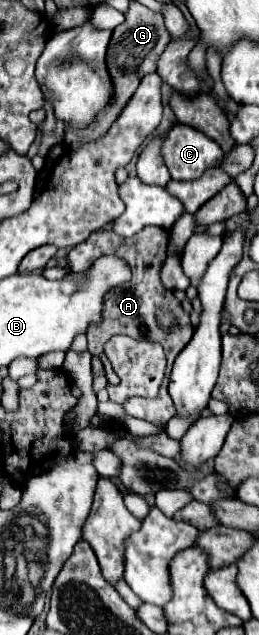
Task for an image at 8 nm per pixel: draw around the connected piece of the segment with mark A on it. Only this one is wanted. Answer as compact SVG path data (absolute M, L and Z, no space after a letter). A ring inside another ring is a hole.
M147 226L145 230L137 232L133 238L121 238L117 236L113 230L97 230L93 232L85 242L77 244L69 254L67 254L67 268L75 274L79 272L85 272L89 266L93 266L93 262L101 256L117 256L121 260L125 260L131 268L131 280L125 284L125 286L117 286L113 290L109 290L109 296L105 296L105 302L103 302L103 314L101 314L101 320L91 324L89 330L87 330L87 340L89 340L89 352L93 356L99 354L99 358L103 360L103 366L105 366L105 374L107 374L107 380L109 384L116 385L120 382L118 376L115 376L113 368L111 368L111 362L109 358L105 358L105 352L103 352L103 346L105 342L115 336L115 334L127 334L131 338L145 338L145 340L155 340L163 346L165 354L167 354L167 376L171 372L171 366L173 366L173 360L177 358L177 354L185 348L185 344L191 340L193 336L193 326L191 326L191 320L189 320L189 314L183 310L183 306L179 304L179 300L173 296L171 290L163 290L161 286L161 280L159 280L159 264L163 262L163 254L165 254L165 248L167 248L167 232L163 228L157 228L157 226ZM157 308L167 308L171 310L173 314L177 314L177 320L179 320L179 326L175 326L169 334L165 334L159 326L157 326L157 320L155 320L155 310Z

